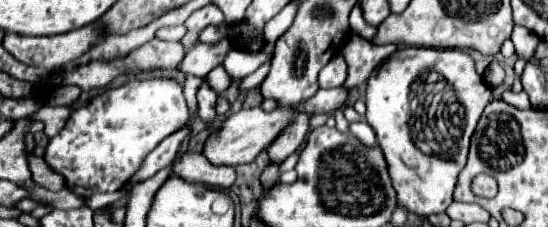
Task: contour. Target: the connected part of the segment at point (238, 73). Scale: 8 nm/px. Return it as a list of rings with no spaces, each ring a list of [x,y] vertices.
[[[233,49],[233,51],[225,57],[223,67],[225,67],[227,75],[237,83],[237,81],[245,79],[247,75],[251,75],[251,73],[253,73],[261,63],[265,63],[265,61],[267,61],[267,57],[265,57],[263,53],[251,57],[251,55],[245,55],[245,53],[239,53],[237,49]]]

